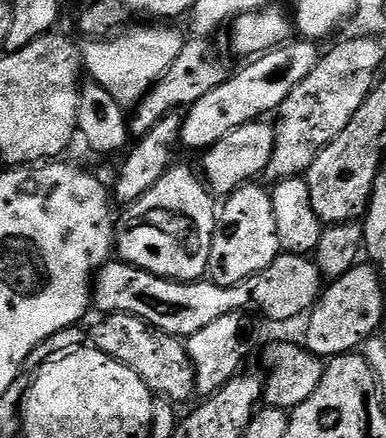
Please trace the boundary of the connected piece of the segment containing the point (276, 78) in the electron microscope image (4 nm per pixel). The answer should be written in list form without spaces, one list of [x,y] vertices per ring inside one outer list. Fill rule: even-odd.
[[[289,40],[283,46],[275,46],[259,55],[249,66],[240,71],[229,73],[228,79],[218,88],[206,92],[202,100],[187,107],[183,115],[184,127],[180,129],[180,142],[190,149],[203,152],[209,150],[222,136],[234,132],[234,128],[242,128],[242,124],[250,124],[268,116],[268,113],[279,111],[282,100],[310,76],[314,64],[320,59],[321,51],[316,50],[317,43],[312,40]]]

